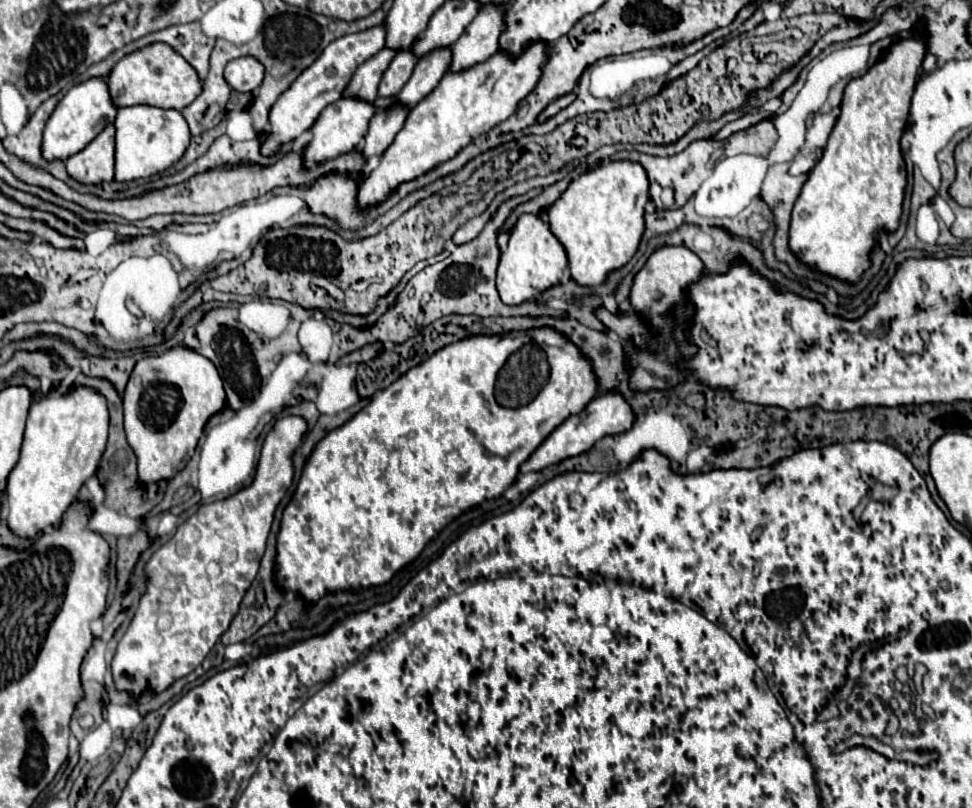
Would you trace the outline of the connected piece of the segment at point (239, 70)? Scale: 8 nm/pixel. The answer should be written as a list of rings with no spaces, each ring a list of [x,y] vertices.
[[[237,57],[225,67],[225,81],[237,91],[253,91],[261,85],[265,75],[263,63],[255,57]]]

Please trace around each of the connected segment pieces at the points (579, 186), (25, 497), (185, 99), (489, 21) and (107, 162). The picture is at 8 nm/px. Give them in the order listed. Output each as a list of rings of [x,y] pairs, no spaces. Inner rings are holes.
[[[629,159],[601,163],[569,183],[549,207],[549,225],[567,251],[575,281],[581,285],[599,285],[611,269],[623,267],[633,257],[645,229],[643,209],[647,201],[647,173],[639,163]]]
[[[51,389],[47,395],[41,395],[37,399],[33,399],[31,407],[29,407],[29,417],[27,417],[27,427],[25,427],[25,437],[23,437],[23,445],[21,445],[21,457],[15,465],[15,469],[11,471],[11,477],[7,479],[7,525],[21,537],[31,537],[35,539],[43,529],[53,527],[61,521],[61,515],[65,513],[65,509],[77,499],[81,485],[99,469],[99,461],[103,455],[103,449],[107,445],[107,429],[109,429],[109,413],[107,413],[107,401],[103,401],[101,393],[95,393],[95,389],[67,389],[67,393],[53,393],[55,389]]]
[[[151,43],[125,55],[109,73],[109,91],[117,107],[125,105],[155,105],[163,109],[183,109],[203,91],[203,83],[185,57],[175,53],[167,43]]]
[[[485,3],[479,9],[479,17],[463,31],[463,37],[451,47],[453,61],[451,71],[469,69],[485,59],[489,59],[499,49],[499,33],[503,33],[503,13],[507,13],[505,3]]]
[[[107,125],[85,149],[67,159],[67,173],[81,183],[113,181],[115,127]]]

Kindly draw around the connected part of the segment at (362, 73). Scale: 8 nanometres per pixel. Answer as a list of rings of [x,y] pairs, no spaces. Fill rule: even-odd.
[[[383,47],[379,53],[375,53],[375,57],[367,59],[363,65],[359,65],[359,69],[355,71],[355,75],[343,95],[353,95],[353,97],[359,97],[365,101],[377,99],[379,81],[385,73],[387,65],[395,59],[397,53],[399,53],[399,49]]]

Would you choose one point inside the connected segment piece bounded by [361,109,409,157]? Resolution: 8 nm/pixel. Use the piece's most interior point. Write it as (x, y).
(383, 127)

